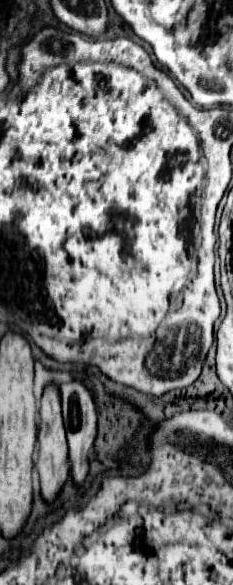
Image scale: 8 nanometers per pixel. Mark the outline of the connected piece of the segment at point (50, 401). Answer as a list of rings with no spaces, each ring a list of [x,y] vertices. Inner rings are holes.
[[[47,383],[43,387],[43,395],[41,395],[41,423],[39,423],[39,455],[37,455],[37,463],[35,469],[39,471],[39,479],[41,479],[41,497],[45,503],[53,503],[57,499],[57,495],[61,493],[65,481],[69,479],[69,453],[67,453],[67,437],[65,437],[65,427],[63,427],[63,417],[61,417],[61,397],[59,397],[59,387],[55,383]]]

